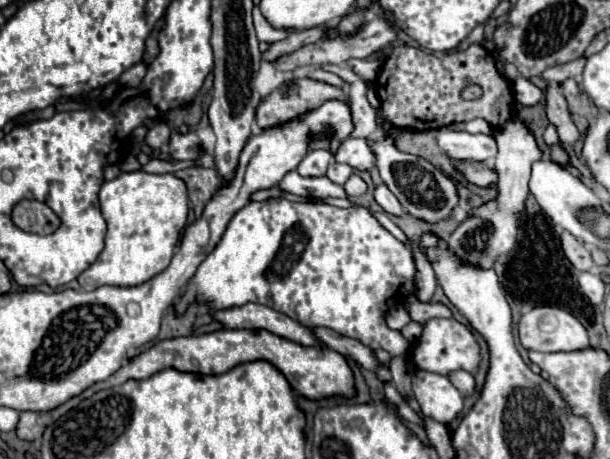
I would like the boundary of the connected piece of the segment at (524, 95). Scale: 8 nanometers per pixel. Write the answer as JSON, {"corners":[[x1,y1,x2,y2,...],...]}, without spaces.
{"corners":[[518,76,512,82,512,90,514,90,514,98,522,104,522,106,536,106,538,102,542,102,542,90,538,86,534,86,528,78]]}

